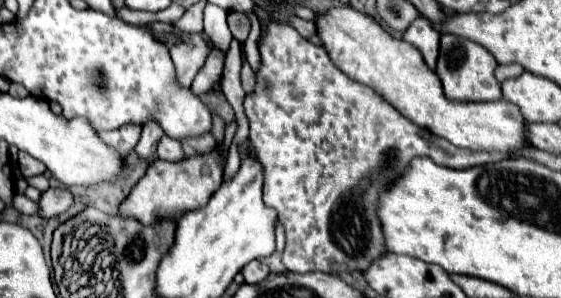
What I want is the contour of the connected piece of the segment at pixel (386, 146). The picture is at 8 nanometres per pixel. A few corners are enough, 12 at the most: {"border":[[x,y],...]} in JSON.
{"border":[[289,24],[243,100],[289,272],[387,254],[379,190],[421,130]]}

